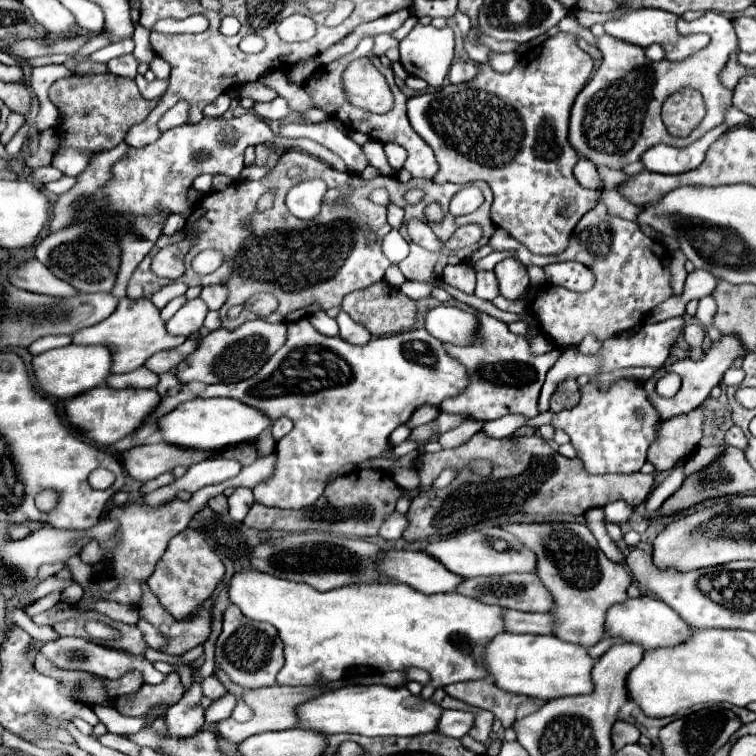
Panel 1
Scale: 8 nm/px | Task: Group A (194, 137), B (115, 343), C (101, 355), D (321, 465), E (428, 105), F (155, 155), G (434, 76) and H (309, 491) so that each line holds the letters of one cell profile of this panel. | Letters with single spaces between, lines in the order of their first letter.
A F
B
C
D H
E
G

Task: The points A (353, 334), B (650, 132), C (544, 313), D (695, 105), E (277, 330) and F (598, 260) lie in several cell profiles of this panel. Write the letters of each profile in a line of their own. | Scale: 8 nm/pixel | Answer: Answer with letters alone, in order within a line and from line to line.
A
B
C F
D
E

